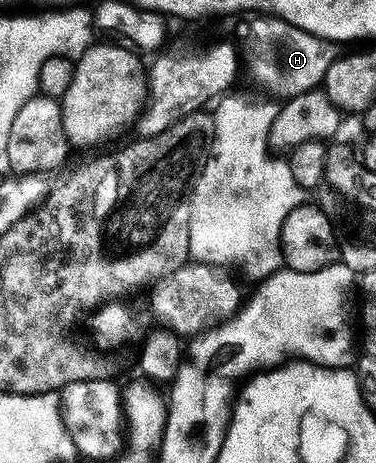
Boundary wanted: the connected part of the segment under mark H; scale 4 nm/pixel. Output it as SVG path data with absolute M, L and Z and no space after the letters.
M256 16L252 22L252 70L256 78L264 86L273 90L271 93L284 94L285 99L293 98L299 94L305 94L308 90L315 90L323 83L326 76L326 68L338 57L337 43L327 42L315 38L310 32L298 28L281 18L271 16Z

